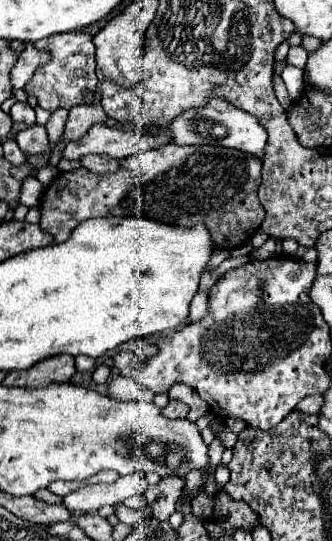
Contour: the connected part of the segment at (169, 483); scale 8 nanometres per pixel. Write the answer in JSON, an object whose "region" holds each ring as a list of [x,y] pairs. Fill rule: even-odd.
{"region":[[[166,476],[156,486],[150,486],[146,490],[146,498],[152,508],[152,516],[156,520],[164,522],[170,518],[170,514],[176,510],[176,500],[180,498],[182,488],[184,488],[184,478]]]}

